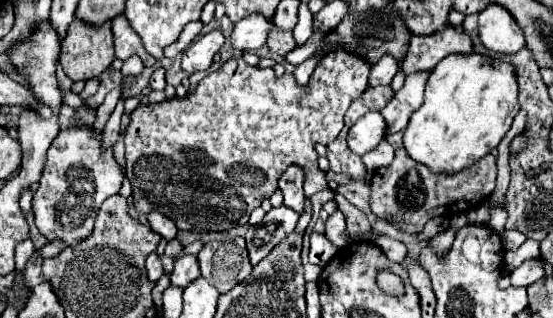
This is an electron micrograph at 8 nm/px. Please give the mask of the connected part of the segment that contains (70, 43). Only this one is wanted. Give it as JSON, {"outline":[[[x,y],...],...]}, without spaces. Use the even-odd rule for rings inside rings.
{"outline":[[[74,17],[66,41],[62,41],[62,51],[60,51],[60,65],[64,73],[72,81],[88,81],[92,77],[102,75],[114,61],[114,37],[110,29],[110,21],[104,25],[92,25],[82,21],[80,17]]]}

